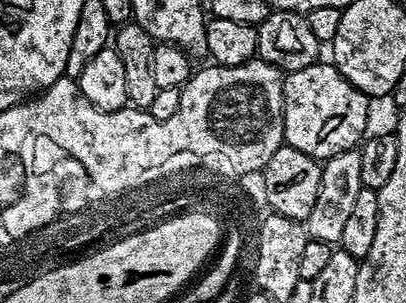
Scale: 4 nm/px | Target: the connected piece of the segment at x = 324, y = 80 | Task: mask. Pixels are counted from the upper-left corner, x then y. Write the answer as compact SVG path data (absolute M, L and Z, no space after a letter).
M317 62L302 70L289 72L284 77L284 143L321 162L355 149L365 139L368 102L369 97L357 90L331 62Z

